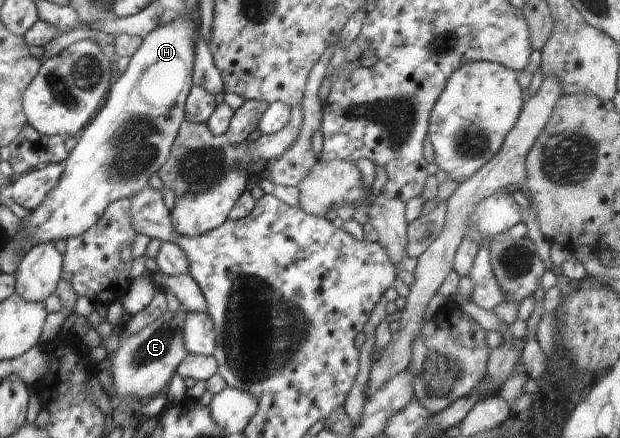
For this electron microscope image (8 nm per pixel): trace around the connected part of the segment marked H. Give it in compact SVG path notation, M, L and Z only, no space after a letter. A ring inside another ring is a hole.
M181 16L169 24L157 26L142 39L141 46L130 57L127 70L118 76L116 82L112 82L103 108L77 136L77 145L64 161L65 170L57 186L37 210L32 210L21 220L21 228L16 236L25 242L19 246L19 256L24 256L35 244L56 244L57 240L67 241L67 238L81 236L101 219L110 203L121 198L130 199L133 194L143 190L151 176L167 162L181 124L186 120L185 102L193 86L195 36L201 36L199 29L195 28L191 16Z

